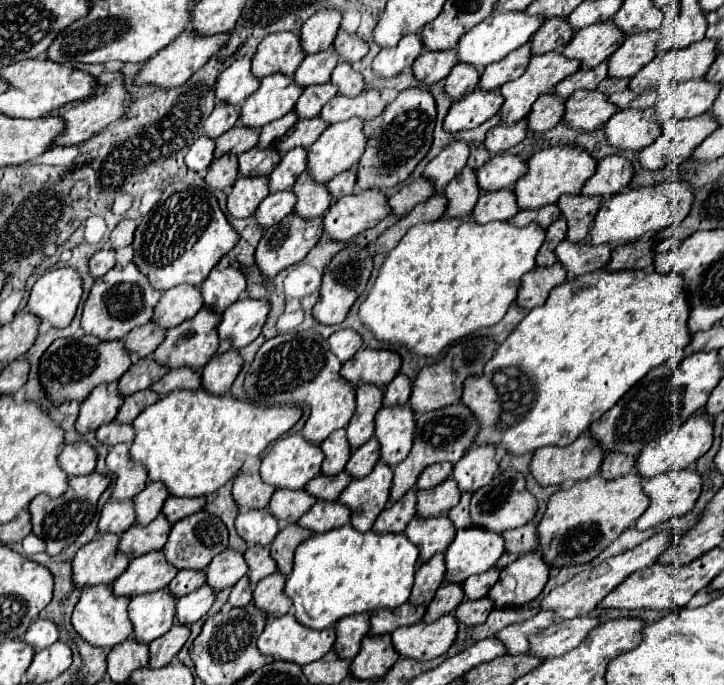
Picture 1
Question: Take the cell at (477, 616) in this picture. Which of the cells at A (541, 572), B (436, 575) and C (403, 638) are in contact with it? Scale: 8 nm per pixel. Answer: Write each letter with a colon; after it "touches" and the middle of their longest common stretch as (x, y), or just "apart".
A: touches (491, 601)
B: apart
C: touches (456, 620)

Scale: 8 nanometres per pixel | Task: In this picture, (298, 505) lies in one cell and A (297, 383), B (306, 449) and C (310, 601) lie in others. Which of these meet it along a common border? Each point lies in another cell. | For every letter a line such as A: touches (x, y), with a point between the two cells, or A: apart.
A: apart
B: touches (289, 489)
C: apart

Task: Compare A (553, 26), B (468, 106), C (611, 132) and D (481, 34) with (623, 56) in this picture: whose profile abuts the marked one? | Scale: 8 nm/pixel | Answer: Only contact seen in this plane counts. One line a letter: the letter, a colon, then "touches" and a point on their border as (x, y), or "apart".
A: apart
B: apart
C: apart
D: apart

